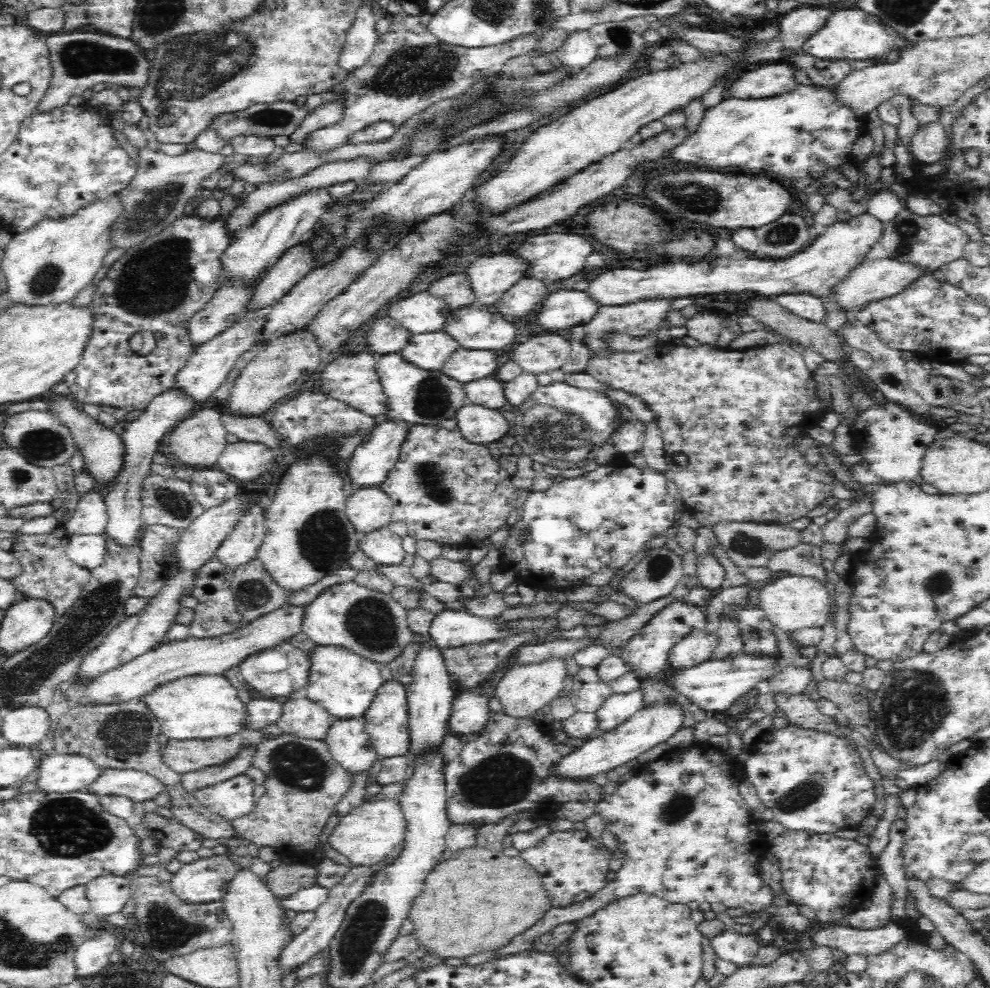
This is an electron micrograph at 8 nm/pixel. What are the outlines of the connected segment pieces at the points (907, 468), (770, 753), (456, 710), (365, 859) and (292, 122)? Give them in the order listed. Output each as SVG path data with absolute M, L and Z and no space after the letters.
M897 402L876 404L859 414L853 425L854 433L862 436L863 458L872 474L884 482L910 483L921 476L922 461L930 445L939 437L938 430L929 422L916 418L916 414Z
M788 725L783 729L764 732L750 750L752 756L745 762L746 780L756 788L764 806L774 812L774 820L780 822L786 830L830 834L845 828L857 828L872 812L876 798L873 782L864 771L859 754L853 754L843 740L815 730Z
M476 689L462 692L454 700L447 723L448 731L453 734L470 736L484 728L491 714L490 702L486 696L480 694Z
M364 800L358 808L352 810L329 836L329 843L340 854L350 860L351 866L371 866L384 862L388 857L394 856L397 848L403 842L407 821L403 816L399 800Z
M260 102L244 108L244 110L220 112L220 114L216 114L216 116L212 116L208 120L206 128L216 131L218 136L225 141L230 141L231 138L238 135L256 134L262 137L275 137L284 134L284 136L290 136L296 130L296 126L304 120L308 112L306 106L299 107L291 102L277 102L274 104Z

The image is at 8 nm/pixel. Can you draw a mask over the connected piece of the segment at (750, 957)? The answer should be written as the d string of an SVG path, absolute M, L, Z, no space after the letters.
M728 930L711 939L711 945L718 958L722 958L738 968L754 965L756 953L761 947L756 935L741 935Z

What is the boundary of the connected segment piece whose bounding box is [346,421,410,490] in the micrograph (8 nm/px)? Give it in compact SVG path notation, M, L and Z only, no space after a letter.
M382 421L354 450L346 472L352 485L377 488L399 459L400 444L410 426L398 421Z

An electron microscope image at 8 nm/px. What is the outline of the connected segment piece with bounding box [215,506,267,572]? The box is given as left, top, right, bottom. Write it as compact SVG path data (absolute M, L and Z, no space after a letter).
M253 506L220 545L215 557L226 569L234 572L256 559L266 531L264 510Z

